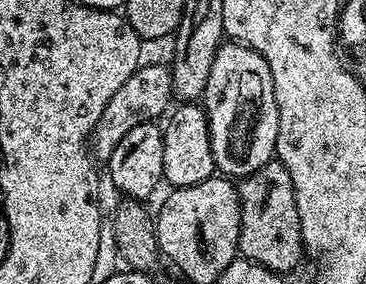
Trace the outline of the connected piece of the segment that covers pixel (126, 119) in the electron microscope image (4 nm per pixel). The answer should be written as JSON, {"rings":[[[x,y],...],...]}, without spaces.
{"rings":[[[143,63],[139,65],[138,70],[128,79],[128,83],[124,83],[124,87],[120,87],[120,91],[116,91],[116,95],[112,95],[112,99],[108,99],[108,107],[104,107],[104,115],[100,115],[88,142],[93,156],[99,162],[109,162],[112,151],[116,151],[116,143],[120,143],[120,139],[124,139],[124,135],[128,135],[128,131],[132,131],[132,127],[140,127],[140,123],[145,121],[157,122],[158,116],[162,112],[165,114],[171,108],[170,101],[174,100],[169,64],[149,65],[149,63]]]}

